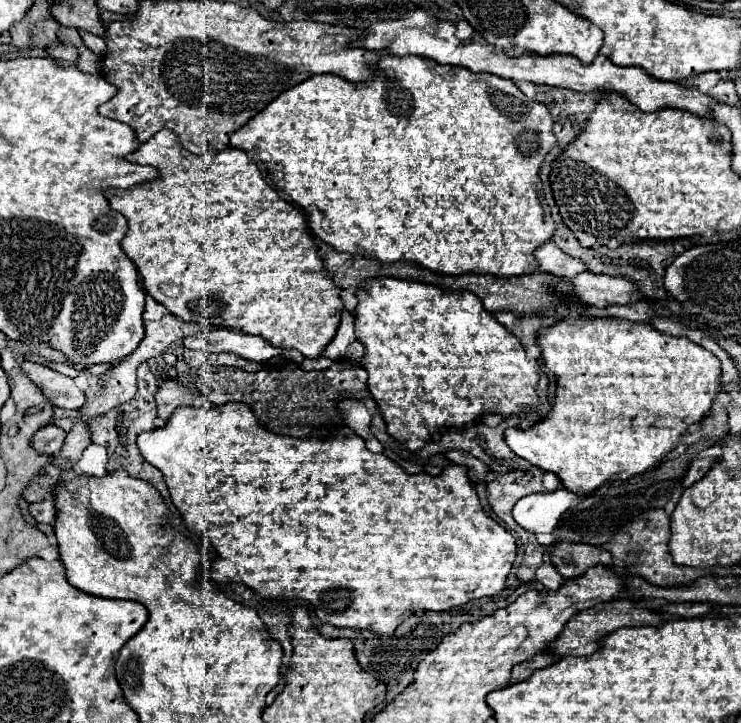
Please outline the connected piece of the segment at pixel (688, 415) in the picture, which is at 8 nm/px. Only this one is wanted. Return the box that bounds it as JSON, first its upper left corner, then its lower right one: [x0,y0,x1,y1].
[504,317,720,495]

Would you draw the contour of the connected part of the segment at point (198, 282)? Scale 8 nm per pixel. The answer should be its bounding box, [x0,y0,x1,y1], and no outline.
[104,129,344,359]

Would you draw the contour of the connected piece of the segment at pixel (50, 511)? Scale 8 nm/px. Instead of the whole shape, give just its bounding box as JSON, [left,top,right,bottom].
[30,497,56,523]

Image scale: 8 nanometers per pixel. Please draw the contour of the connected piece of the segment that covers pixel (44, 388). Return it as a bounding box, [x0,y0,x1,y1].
[20,361,86,409]

